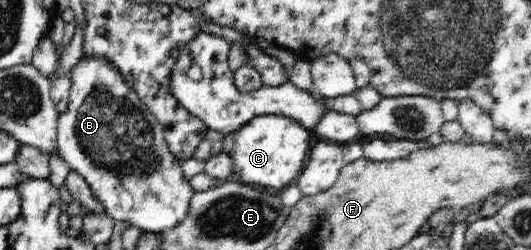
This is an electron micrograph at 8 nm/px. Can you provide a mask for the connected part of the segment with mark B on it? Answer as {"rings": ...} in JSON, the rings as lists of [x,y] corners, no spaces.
{"rings":[[[82,57],[79,63],[70,71],[71,91],[68,104],[65,111],[58,117],[57,126],[57,147],[58,155],[65,160],[71,167],[71,170],[77,171],[79,175],[89,184],[93,195],[96,195],[100,204],[104,207],[104,213],[116,221],[129,221],[133,226],[144,229],[144,231],[159,232],[167,231],[177,227],[177,223],[181,223],[189,211],[189,199],[193,197],[196,191],[185,178],[183,174],[182,163],[169,151],[167,145],[168,132],[164,129],[158,119],[149,111],[149,108],[139,96],[128,87],[126,80],[121,75],[121,72],[108,60],[102,57]]]}

